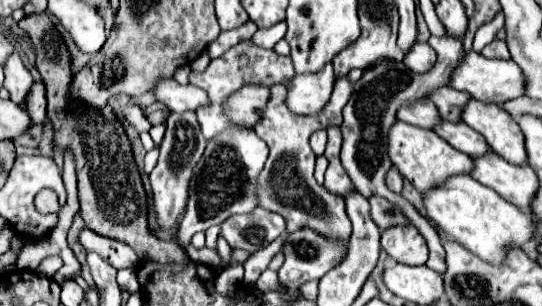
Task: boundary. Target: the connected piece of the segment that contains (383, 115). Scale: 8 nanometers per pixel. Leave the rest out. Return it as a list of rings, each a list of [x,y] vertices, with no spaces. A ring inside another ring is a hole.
[[[442,37],[440,41],[430,41],[430,45],[434,47],[434,51],[438,53],[438,61],[436,65],[428,71],[428,75],[424,73],[404,73],[404,65],[394,65],[394,61],[390,59],[380,59],[374,67],[368,67],[362,75],[360,81],[354,83],[354,91],[350,95],[350,101],[344,107],[344,123],[340,125],[342,129],[342,165],[348,173],[348,177],[352,179],[354,187],[364,195],[364,197],[372,197],[372,195],[380,195],[390,199],[392,203],[400,205],[400,209],[404,211],[404,215],[412,221],[412,225],[420,231],[420,235],[426,239],[428,249],[430,249],[430,257],[426,261],[426,265],[430,269],[434,269],[436,273],[444,273],[446,271],[446,263],[444,263],[444,247],[440,243],[438,231],[432,227],[432,223],[422,217],[408,201],[404,201],[400,195],[392,193],[386,185],[384,185],[384,175],[386,171],[392,167],[388,153],[386,153],[386,135],[390,125],[396,121],[396,111],[402,103],[410,103],[416,101],[420,97],[426,97],[432,89],[442,87],[448,83],[452,69],[458,65],[458,61],[462,59],[464,51],[462,51],[462,41],[454,39],[454,37]]]

